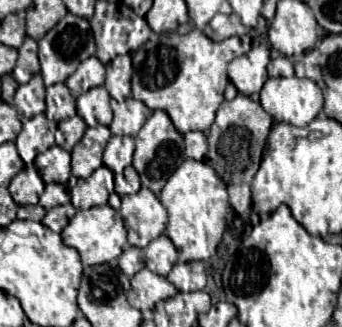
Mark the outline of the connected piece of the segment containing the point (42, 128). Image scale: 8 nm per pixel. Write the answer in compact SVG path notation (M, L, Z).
M45 113L26 119L24 127L16 139L16 147L26 165L32 165L34 157L55 144L55 131L58 123L48 120Z

